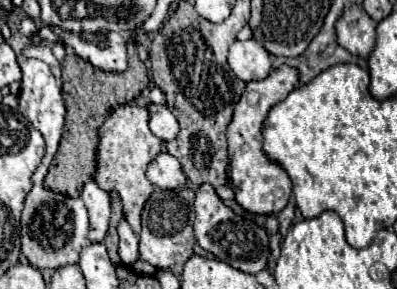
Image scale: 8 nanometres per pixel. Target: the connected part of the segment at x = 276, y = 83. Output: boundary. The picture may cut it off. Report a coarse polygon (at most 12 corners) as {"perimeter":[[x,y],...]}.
{"perimeter":[[280,66],[248,82],[228,124],[228,186],[252,214],[288,204],[288,174],[262,152],[268,110],[298,84]]}

